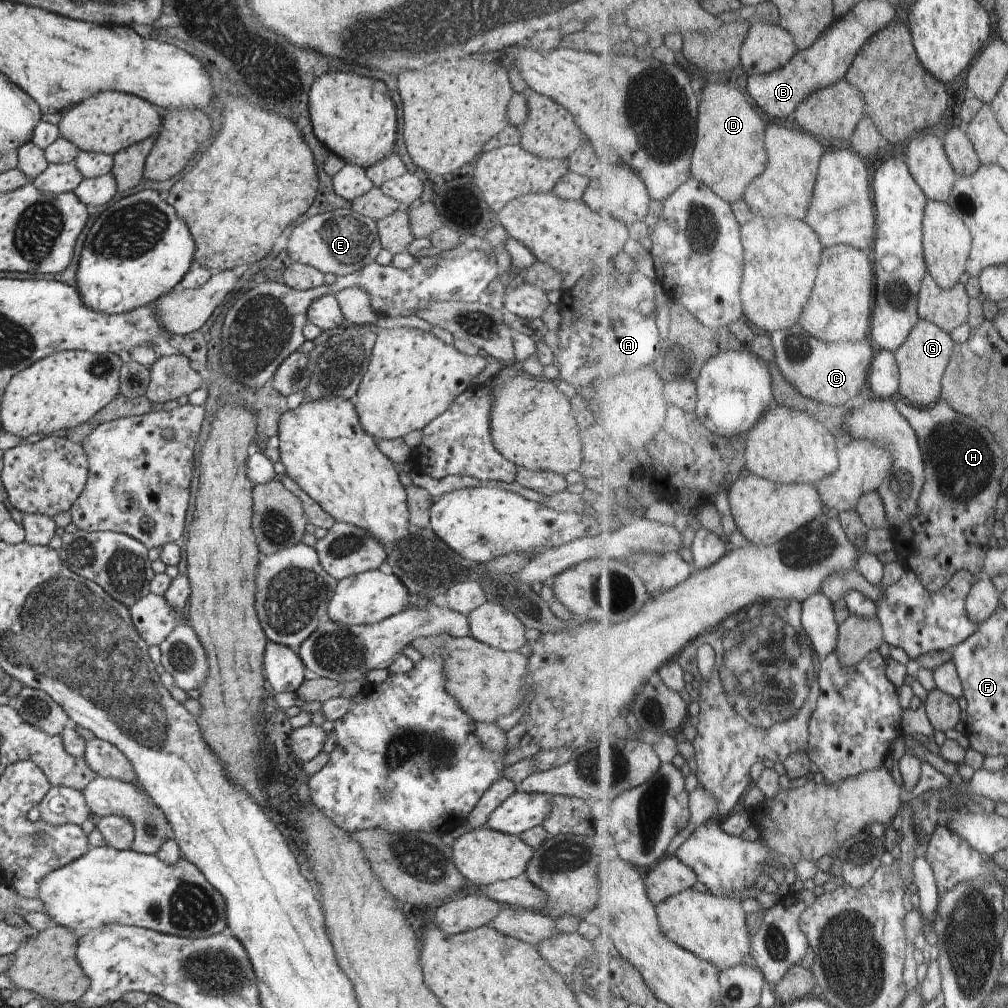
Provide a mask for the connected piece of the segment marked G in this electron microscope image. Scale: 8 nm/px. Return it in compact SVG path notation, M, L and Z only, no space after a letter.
M922 319L908 342L897 350L902 372L900 395L920 407L940 403L944 396L944 379L953 360L956 345L949 331L935 322Z

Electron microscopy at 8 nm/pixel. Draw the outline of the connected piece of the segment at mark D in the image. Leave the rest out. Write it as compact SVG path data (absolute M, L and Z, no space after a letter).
M710 84L700 112L700 144L694 158L694 176L730 202L744 200L752 182L770 166L766 132L766 120L739 87Z

